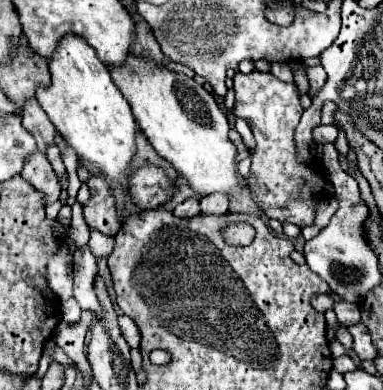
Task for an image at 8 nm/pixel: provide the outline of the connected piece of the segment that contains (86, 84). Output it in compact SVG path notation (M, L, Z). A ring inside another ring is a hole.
M62 36L48 66L52 74L50 86L38 86L36 100L84 164L104 174L110 182L118 182L130 172L128 164L136 152L136 122L130 104L114 86L108 68L80 36Z

